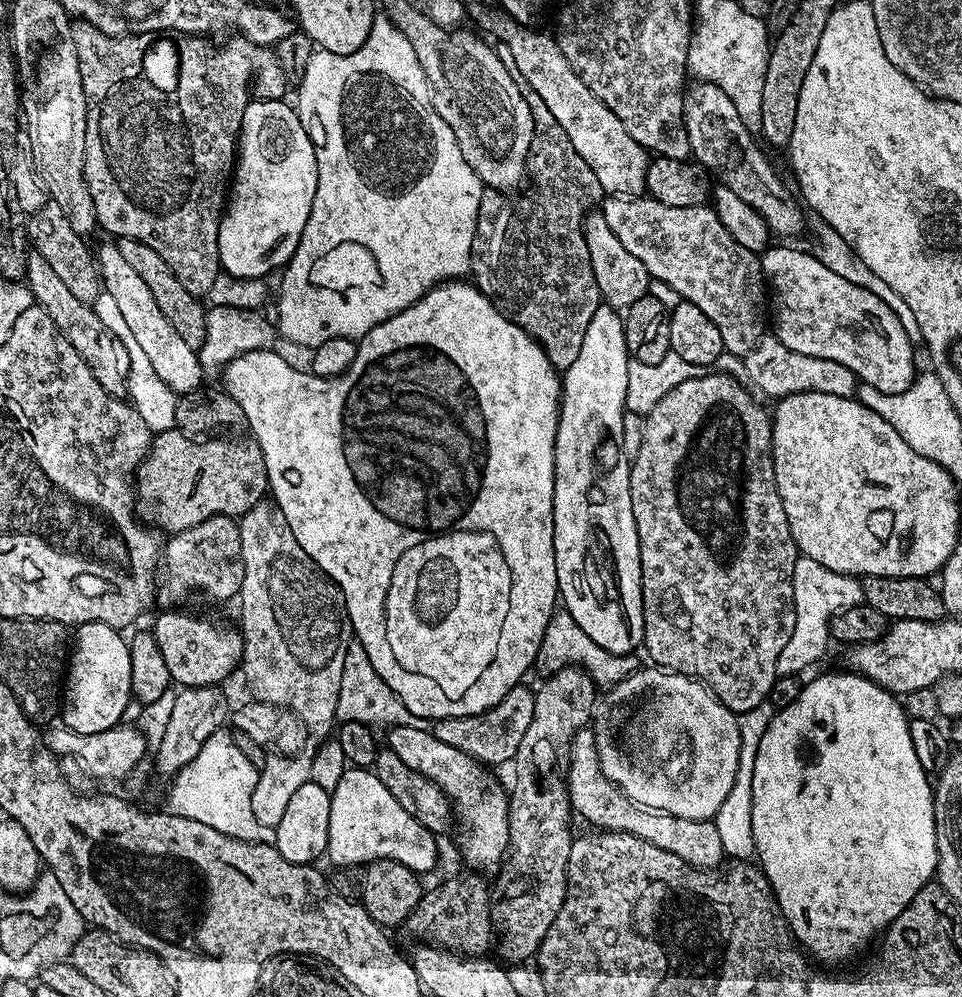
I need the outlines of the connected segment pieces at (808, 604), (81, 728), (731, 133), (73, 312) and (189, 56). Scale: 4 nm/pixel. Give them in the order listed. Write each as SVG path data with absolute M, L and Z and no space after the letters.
M797 555L794 566L794 606L796 607L796 625L794 634L790 634L790 642L778 654L777 676L800 676L815 660L824 656L830 645L828 623L836 613L865 603L861 581L854 576L838 574L834 570L826 570L814 558Z
M102 622L79 625L66 668L66 691L62 696L63 727L78 734L97 734L121 723L122 712L133 699L130 686L128 640L117 629Z
M699 81L693 83L685 91L683 114L695 163L711 173L716 172L723 187L734 191L738 198L758 210L773 235L792 236L803 230L804 214L799 199L786 188L770 165L766 150L754 140L753 131L742 122L734 102L718 86Z
M34 250L29 251L25 258L23 279L32 291L33 301L39 308L46 310L46 314L50 314L50 319L54 322L54 326L58 326L58 330L62 330L66 342L70 342L70 346L74 346L74 350L78 350L78 354L82 354L82 362L86 362L86 366L90 366L90 374L94 374L94 378L98 378L102 390L106 390L111 396L117 398L127 397L128 377L125 365L122 363L121 349L118 347L116 337L102 322L102 318L98 318L95 307L81 302L62 283L62 278L58 278L58 273L50 266L50 262L46 262L46 258L42 258L42 254L38 254Z
M81 20L73 25L72 37L74 38L75 49L78 50L82 90L86 90L88 121L86 122L84 178L90 192L90 198L94 202L97 225L101 229L105 228L110 235L116 236L112 238L136 240L139 244L150 246L150 250L158 250L158 254L162 254L166 266L170 266L174 278L178 278L178 282L182 282L184 289L190 290L190 294L195 296L207 297L209 290L215 284L215 279L222 272L220 255L218 254L218 230L220 229L220 217L226 207L226 193L229 191L230 181L234 175L242 114L246 110L251 96L257 100L280 98L285 93L278 86L280 84L290 84L286 77L282 80L276 80L276 76L273 76L274 72L282 72L282 66L276 68L279 62L275 51L263 44L250 42L247 38L236 38L240 40L232 40L225 48L220 48L216 52L215 46L207 44L204 41L207 39L203 35L190 35L189 33L170 30L110 37L94 25Z

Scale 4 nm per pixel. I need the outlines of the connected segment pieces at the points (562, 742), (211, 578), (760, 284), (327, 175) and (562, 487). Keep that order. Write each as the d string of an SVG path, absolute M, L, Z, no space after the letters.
M569 666L567 668L560 668L557 672L551 673L547 677L548 680L541 688L535 689L536 701L534 702L534 718L530 718L530 726L526 730L526 734L522 738L522 746L518 746L516 751L516 758L514 767L516 767L516 781L510 787L510 811L508 813L508 855L505 856L503 864L500 865L498 871L495 873L494 879L494 899L491 901L490 907L492 909L492 923L495 931L499 933L498 948L504 951L504 956L508 962L524 962L527 958L535 957L540 950L540 944L546 938L546 934L550 930L550 926L554 922L554 918L558 914L558 910L562 906L562 902L566 898L566 890L568 889L568 863L570 862L570 850L572 849L572 842L574 839L574 831L572 832L572 820L574 821L574 813L571 802L568 800L568 781L566 773L569 765L570 745L575 738L576 732L583 728L589 727L590 721L594 716L594 705L598 700L598 686L588 677L588 673L583 668Z
M231 516L206 518L190 530L182 530L169 535L162 550L162 563L158 568L158 587L155 599L176 606L182 596L188 596L192 588L209 596L212 600L228 600L239 597L244 563L242 562L242 542L240 525Z
M644 194L609 195L603 201L602 211L606 226L614 230L614 238L618 238L618 242L622 242L622 246L626 246L626 250L630 250L630 254L634 254L634 258L638 258L642 266L646 266L653 281L661 280L662 283L669 284L680 300L688 300L698 306L698 310L702 310L702 314L706 314L706 318L710 318L710 322L718 326L727 355L743 358L750 354L750 350L754 350L754 346L758 346L758 342L766 334L766 281L760 257L757 253L746 250L746 246L734 242L730 230L722 226L715 207L664 205Z
M377 15L373 19L366 42L362 42L362 46L350 54L313 51L310 62L306 62L306 74L298 82L298 88L300 93L297 94L296 100L294 99L294 107L300 114L300 121L308 132L308 137L312 139L312 145L316 148L318 190L314 194L314 206L310 206L310 218L306 218L306 230L302 230L298 250L294 250L294 258L290 258L282 272L284 281L280 284L278 326L281 334L290 343L301 344L305 350L311 350L322 346L322 342L330 338L359 341L360 337L374 330L374 326L406 310L436 285L467 277L472 271L472 243L476 237L478 206L486 188L481 184L478 174L470 170L466 158L462 158L462 150L458 150L454 130L450 130L450 126L442 122L442 114L434 110L432 90L422 70L422 62L418 62L418 54L414 54L410 38L406 38L406 34L398 30L398 26L387 15Z
M602 306L598 310L594 310L594 318L590 318L590 327L586 330L586 338L582 338L582 350L578 354L578 358L572 363L562 374L562 387L560 390L560 417L558 418L558 434L554 442L554 562L556 563L556 586L558 589L559 599L562 601L563 607L574 618L574 622L578 622L578 626L582 626L582 630L586 630L586 634L590 634L590 638L594 638L594 642L598 642L598 646L602 646L602 650L606 650L615 656L626 656L635 653L637 649L644 643L644 607L642 606L642 586L640 585L640 547L638 546L638 526L634 526L634 506L630 502L630 459L623 453L620 445L622 442L622 420L626 411L624 403L626 402L626 370L628 369L628 347L626 346L626 334L624 333L624 317L615 308Z

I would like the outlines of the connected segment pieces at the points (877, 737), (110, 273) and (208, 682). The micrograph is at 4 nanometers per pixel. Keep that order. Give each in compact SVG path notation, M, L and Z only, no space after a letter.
M851 670L843 671L828 672L825 676L820 676L817 680L810 681L809 684L807 681L801 687L798 698L794 698L794 702L790 702L790 706L777 711L775 718L770 722L770 726L766 726L766 734L762 734L762 742L758 742L758 754L754 758L754 782L752 783L752 789L754 790L755 859L758 861L759 867L764 869L766 878L772 887L772 893L776 896L780 913L784 915L784 921L787 922L789 930L795 936L796 943L804 949L809 957L815 958L817 956L820 960L848 960L859 948L866 947L872 939L875 941L883 933L884 929L894 922L894 918L898 918L898 914L902 914L902 910L906 910L906 906L912 901L914 894L918 894L918 890L922 890L922 886L929 884L933 877L936 876L936 859L938 858L936 827L934 826L934 802L932 801L934 784L930 779L929 773L924 771L922 762L918 762L918 754L914 754L914 742L910 738L910 716L904 713L903 706L896 701L899 699L893 693L888 692L882 686L878 686L873 680L867 680L866 677Z
M115 243L104 244L98 248L98 267L103 291L114 298L114 303L118 306L118 311L122 314L122 319L126 321L127 328L133 332L138 346L146 353L146 358L150 358L150 366L154 366L154 374L170 386L170 390L177 394L192 392L201 387L205 379L203 366L200 365L200 358L197 349L186 346L182 338L178 338L178 330L166 322L166 314L158 310L158 302L154 302L154 294L150 294L146 282L134 271L134 266L122 258L119 247Z
M166 610L160 615L152 626L155 642L161 648L162 658L165 659L166 668L170 670L170 676L175 685L183 688L206 688L222 684L234 670L241 665L244 653L243 633L235 627L228 628L224 633L210 620L200 618L180 610Z

